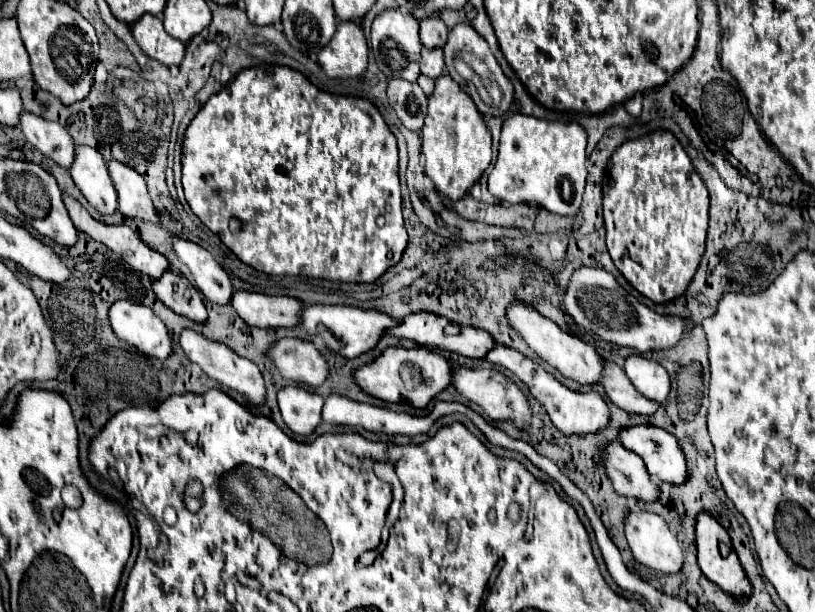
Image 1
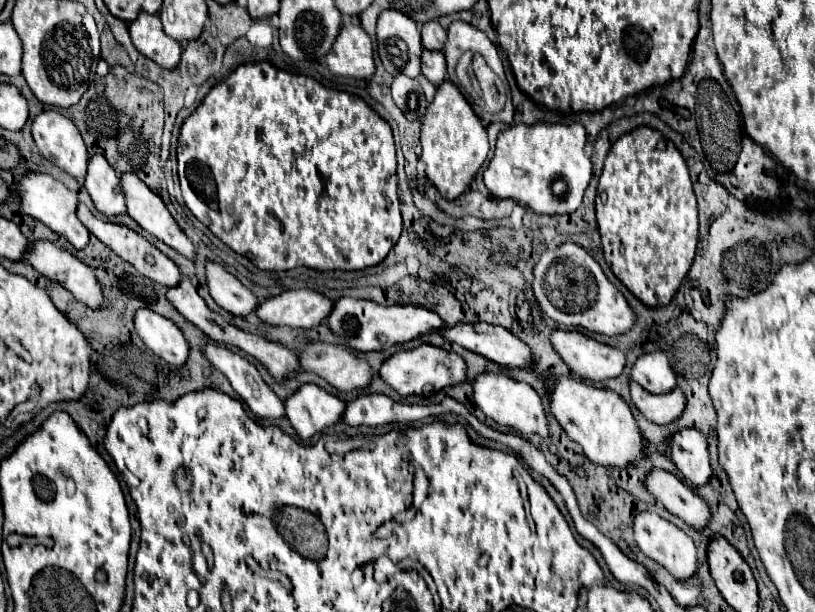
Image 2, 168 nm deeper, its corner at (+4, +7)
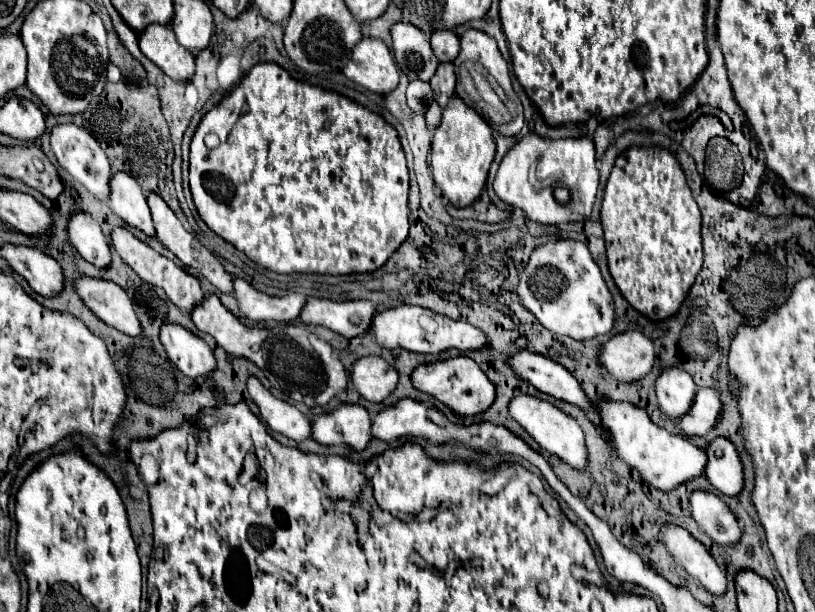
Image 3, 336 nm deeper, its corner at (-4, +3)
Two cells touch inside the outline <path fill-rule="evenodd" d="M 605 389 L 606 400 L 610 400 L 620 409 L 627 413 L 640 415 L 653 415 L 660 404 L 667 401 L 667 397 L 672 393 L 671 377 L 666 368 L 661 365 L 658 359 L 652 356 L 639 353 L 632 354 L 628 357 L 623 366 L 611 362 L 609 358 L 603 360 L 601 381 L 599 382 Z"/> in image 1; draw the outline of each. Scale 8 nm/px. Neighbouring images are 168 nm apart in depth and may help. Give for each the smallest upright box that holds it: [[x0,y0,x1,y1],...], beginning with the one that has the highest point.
[[623,354,673,403],[599,358,661,416]]

